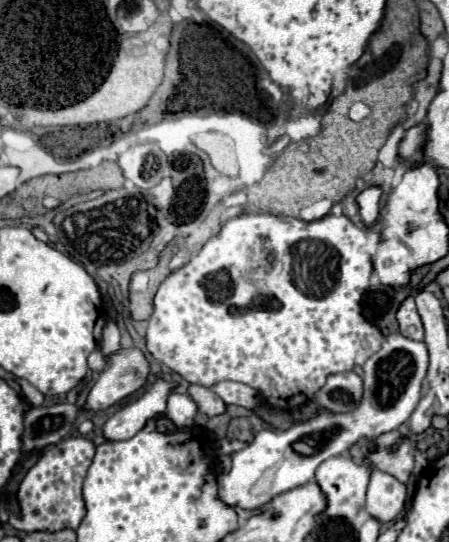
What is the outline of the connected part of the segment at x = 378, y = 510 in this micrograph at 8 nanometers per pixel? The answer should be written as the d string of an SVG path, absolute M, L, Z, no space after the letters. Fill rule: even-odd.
M372 468L366 494L366 510L380 522L394 520L406 504L406 484L392 474Z

